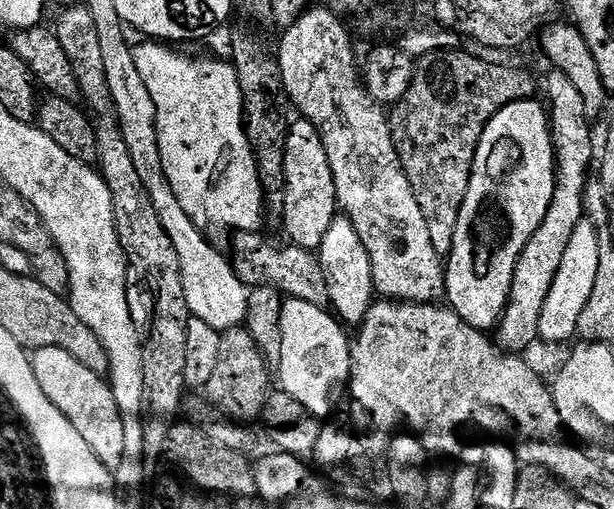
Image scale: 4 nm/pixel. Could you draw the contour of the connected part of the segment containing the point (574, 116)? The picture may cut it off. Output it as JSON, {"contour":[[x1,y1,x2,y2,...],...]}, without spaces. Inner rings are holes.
{"contour":[[551,69,550,75,546,78,546,94,550,97,548,101,548,117,552,127,552,137,554,140,554,192,552,194,552,204,548,210,548,216,544,218,544,224,540,224,540,228,536,230,536,236,532,236,532,240,528,242,528,248,524,248,524,252,520,256,520,260,514,269,514,280,510,289,510,300,506,305,506,311,502,314,502,321,496,327,497,345,503,350,516,355,521,355,522,350,529,348,533,342,539,341,538,329,540,328,540,316,544,312,544,300,548,300,548,292,552,292,552,284,556,280,556,272,560,272,560,264,564,261,564,252,568,248,568,244,572,241,572,232,576,232,576,228,586,214,586,188,591,181,590,165,595,165,596,150,594,154,594,134,590,131,590,122,592,116,588,112,588,108,584,108,584,96,580,96,580,92,576,88,576,84,572,84,572,80,562,70]]}

